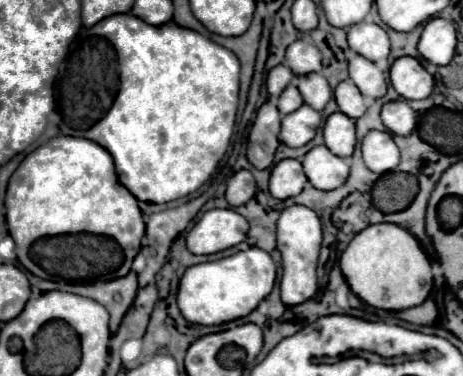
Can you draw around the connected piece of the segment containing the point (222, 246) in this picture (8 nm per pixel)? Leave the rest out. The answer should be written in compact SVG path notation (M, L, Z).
M209 210L187 234L187 248L193 254L215 254L245 240L247 220L235 210Z

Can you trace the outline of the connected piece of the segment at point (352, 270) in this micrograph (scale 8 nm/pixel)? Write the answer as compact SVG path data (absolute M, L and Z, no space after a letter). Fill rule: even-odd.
M371 224L349 242L341 256L341 270L349 288L367 304L383 310L405 310L425 302L433 288L431 260L419 240L397 224Z

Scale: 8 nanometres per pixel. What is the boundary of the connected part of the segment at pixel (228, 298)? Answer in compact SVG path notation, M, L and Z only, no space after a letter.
M249 248L233 256L189 266L181 278L177 304L183 316L193 324L213 326L221 322L231 322L247 316L257 308L257 304L269 296L275 282L275 262L261 248Z

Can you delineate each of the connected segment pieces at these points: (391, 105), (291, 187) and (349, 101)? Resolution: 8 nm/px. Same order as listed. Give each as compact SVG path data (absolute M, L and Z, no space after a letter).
M393 100L383 104L381 108L381 120L385 124L385 128L393 134L411 134L415 130L417 124L417 116L411 110L411 106L403 100Z
M281 160L269 178L269 192L271 196L285 200L297 196L307 184L307 176L299 160Z
M343 80L337 88L335 88L335 100L337 106L343 114L347 114L349 118L357 120L365 114L367 106L365 106L365 98L359 92L359 88L351 82L351 80Z

